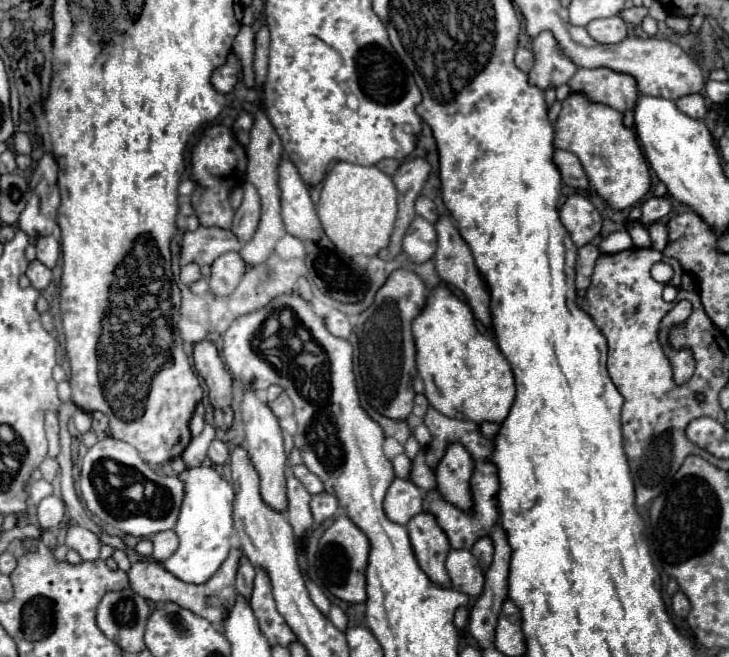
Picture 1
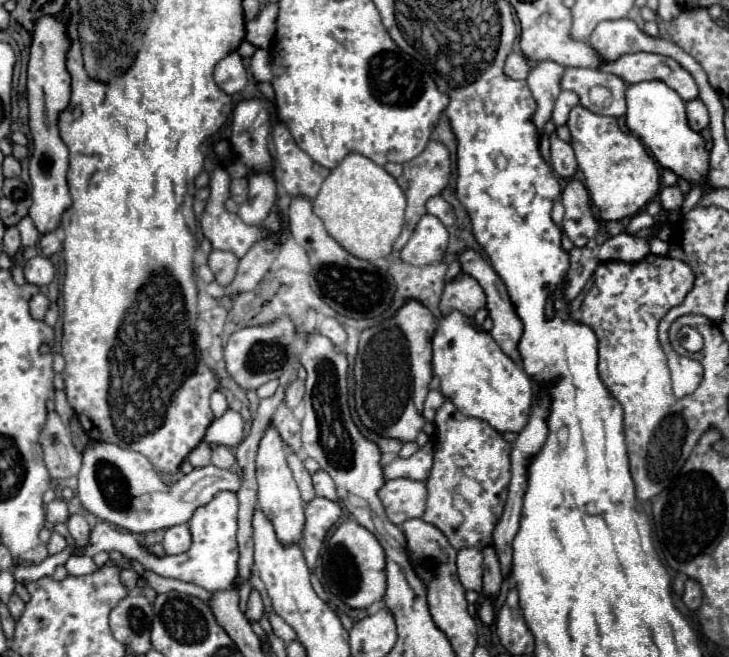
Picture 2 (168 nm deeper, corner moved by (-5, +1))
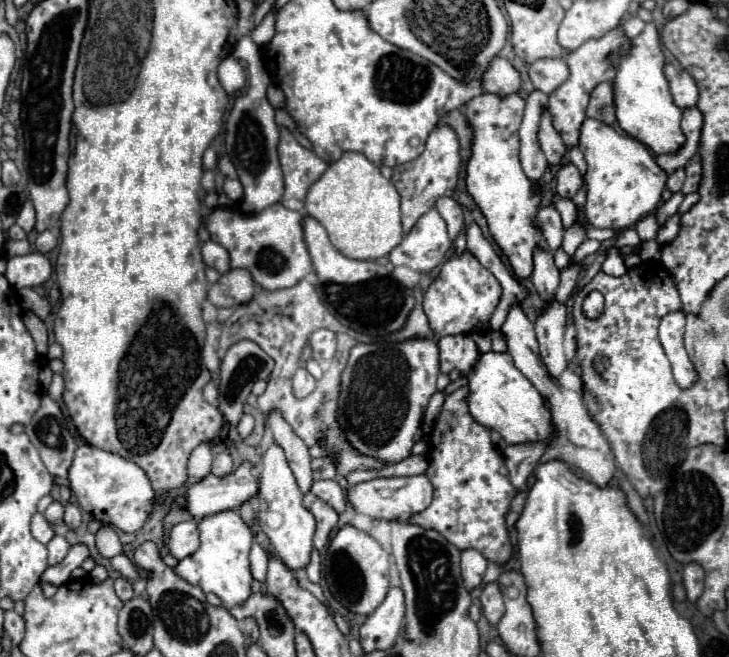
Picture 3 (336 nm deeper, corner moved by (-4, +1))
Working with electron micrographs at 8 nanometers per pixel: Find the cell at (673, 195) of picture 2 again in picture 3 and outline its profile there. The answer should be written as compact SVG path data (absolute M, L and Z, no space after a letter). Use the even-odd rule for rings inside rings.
M678 168L678 170L674 170L674 172L670 174L670 178L668 178L668 190L672 190L672 192L678 192L678 190L682 188L682 184L684 184L684 178L686 178L686 172L684 172L684 168Z

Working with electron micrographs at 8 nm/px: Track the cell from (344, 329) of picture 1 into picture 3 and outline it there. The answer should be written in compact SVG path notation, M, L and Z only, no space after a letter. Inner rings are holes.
M322 328L310 336L310 348L314 360L330 360L336 354L336 334Z

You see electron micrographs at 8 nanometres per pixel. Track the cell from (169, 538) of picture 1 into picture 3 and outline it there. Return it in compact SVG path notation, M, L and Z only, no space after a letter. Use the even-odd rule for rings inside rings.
M196 520L176 524L170 532L168 546L170 546L170 554L178 560L182 560L182 558L190 556L192 552L196 552L198 546L200 546L200 532L198 532Z

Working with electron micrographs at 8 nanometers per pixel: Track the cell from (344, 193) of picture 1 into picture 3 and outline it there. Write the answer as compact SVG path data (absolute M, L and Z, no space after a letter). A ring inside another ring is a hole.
M346 152L340 160L332 162L328 170L308 188L304 208L308 216L326 228L330 242L344 256L364 262L374 260L386 266L388 272L398 267L390 262L390 250L406 236L402 226L402 198L392 182L386 180L378 166L374 166L364 154Z

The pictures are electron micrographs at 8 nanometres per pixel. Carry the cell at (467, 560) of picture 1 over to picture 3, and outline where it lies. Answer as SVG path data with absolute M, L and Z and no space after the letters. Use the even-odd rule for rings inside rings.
M462 550L462 578L468 590L476 588L486 572L488 560L478 550Z

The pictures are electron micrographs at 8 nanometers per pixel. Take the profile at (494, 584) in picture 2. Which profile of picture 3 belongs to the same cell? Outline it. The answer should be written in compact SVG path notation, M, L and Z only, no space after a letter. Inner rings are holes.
M496 582L488 584L480 596L480 604L482 604L482 612L488 618L488 622L492 626L496 626L500 622L500 618L504 616L504 602L502 602L502 592L500 586Z

